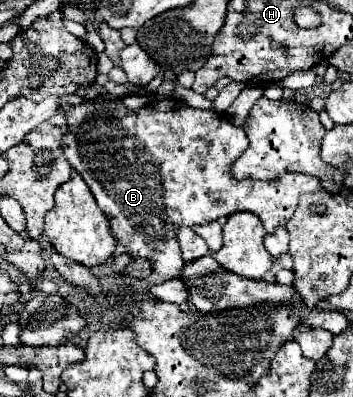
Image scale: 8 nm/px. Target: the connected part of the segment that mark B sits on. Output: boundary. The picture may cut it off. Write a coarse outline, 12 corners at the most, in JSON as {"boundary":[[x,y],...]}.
{"boundary":[[181,100],[67,110],[63,152],[151,274],[177,230],[293,216],[307,174],[235,180],[241,126]]}

